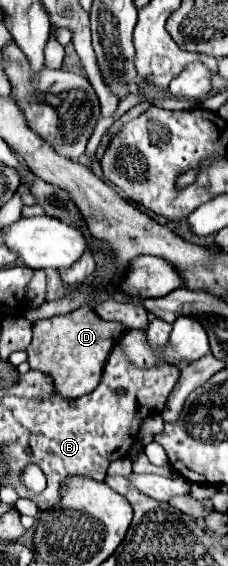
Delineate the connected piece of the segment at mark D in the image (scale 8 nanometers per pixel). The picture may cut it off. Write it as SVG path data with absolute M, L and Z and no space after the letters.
M80 306L64 316L52 316L34 324L32 344L26 348L28 364L32 370L40 370L52 376L56 392L64 398L78 398L90 394L102 378L108 354L116 346L124 332L120 322L104 322L88 306Z

